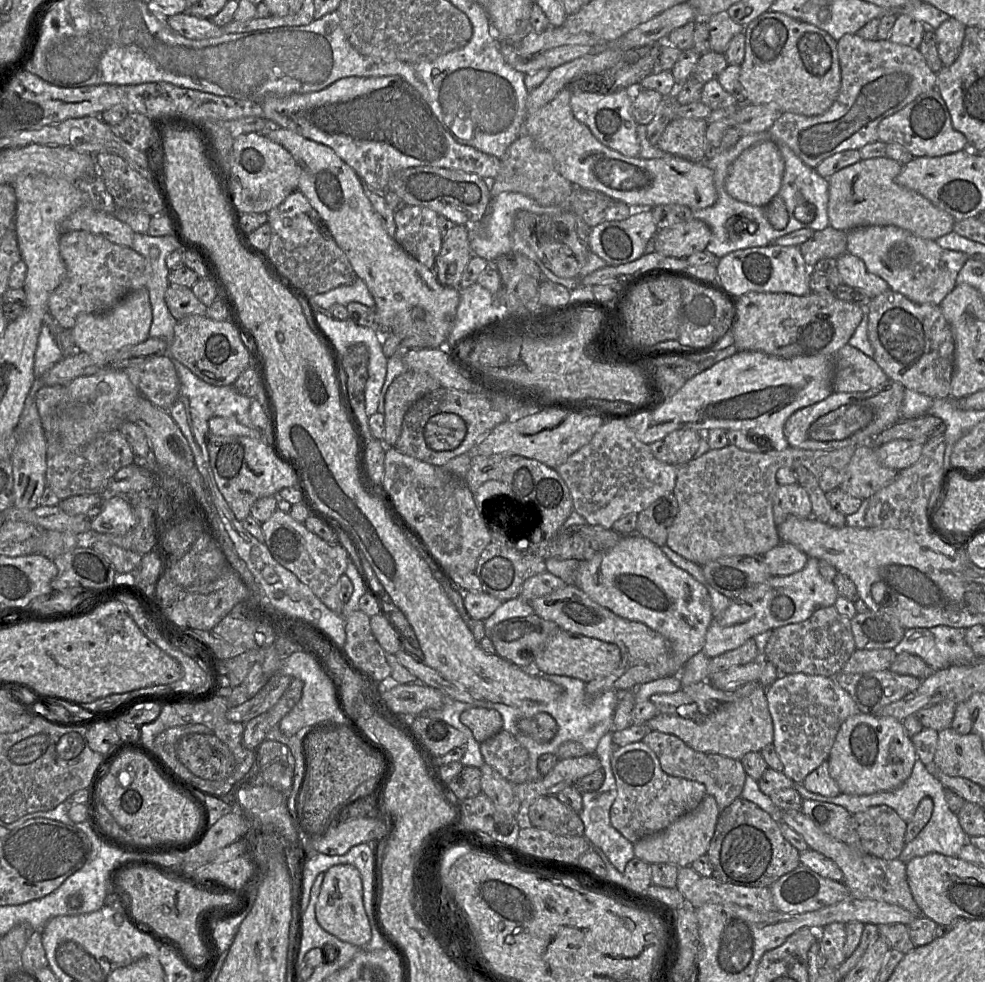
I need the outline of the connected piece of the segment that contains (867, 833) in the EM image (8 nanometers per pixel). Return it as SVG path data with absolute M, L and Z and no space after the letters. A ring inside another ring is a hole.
M871 807L854 814L853 820L865 853L884 860L899 858L905 845L907 824L892 808Z

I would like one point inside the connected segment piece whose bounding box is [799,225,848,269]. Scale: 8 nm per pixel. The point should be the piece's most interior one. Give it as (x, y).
(829, 243)

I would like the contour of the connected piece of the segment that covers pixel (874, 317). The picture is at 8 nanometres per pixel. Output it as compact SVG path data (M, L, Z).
M890 288L877 297L868 300L868 304L867 336L874 351L872 358L888 379L901 384L905 389L913 390L933 399L950 397L954 341L940 305L914 303Z

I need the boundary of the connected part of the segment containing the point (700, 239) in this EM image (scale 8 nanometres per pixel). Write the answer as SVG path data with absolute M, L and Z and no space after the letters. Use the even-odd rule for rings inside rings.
M697 218L659 229L653 238L653 251L678 259L686 259L691 254L703 252L711 239L708 225Z

